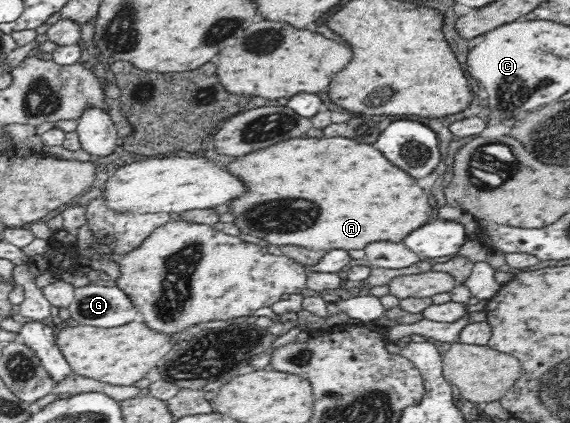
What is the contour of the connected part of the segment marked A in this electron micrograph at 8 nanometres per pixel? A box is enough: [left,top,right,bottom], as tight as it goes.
[225,138,431,252]

